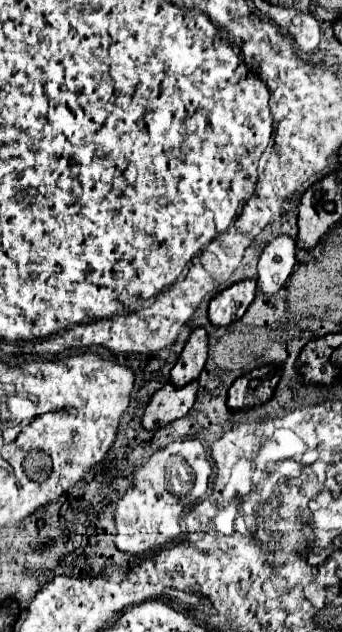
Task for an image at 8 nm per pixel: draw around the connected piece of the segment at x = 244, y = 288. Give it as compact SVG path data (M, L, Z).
M240 280L218 292L210 302L210 322L214 326L228 326L238 320L252 304L256 294L256 280Z

